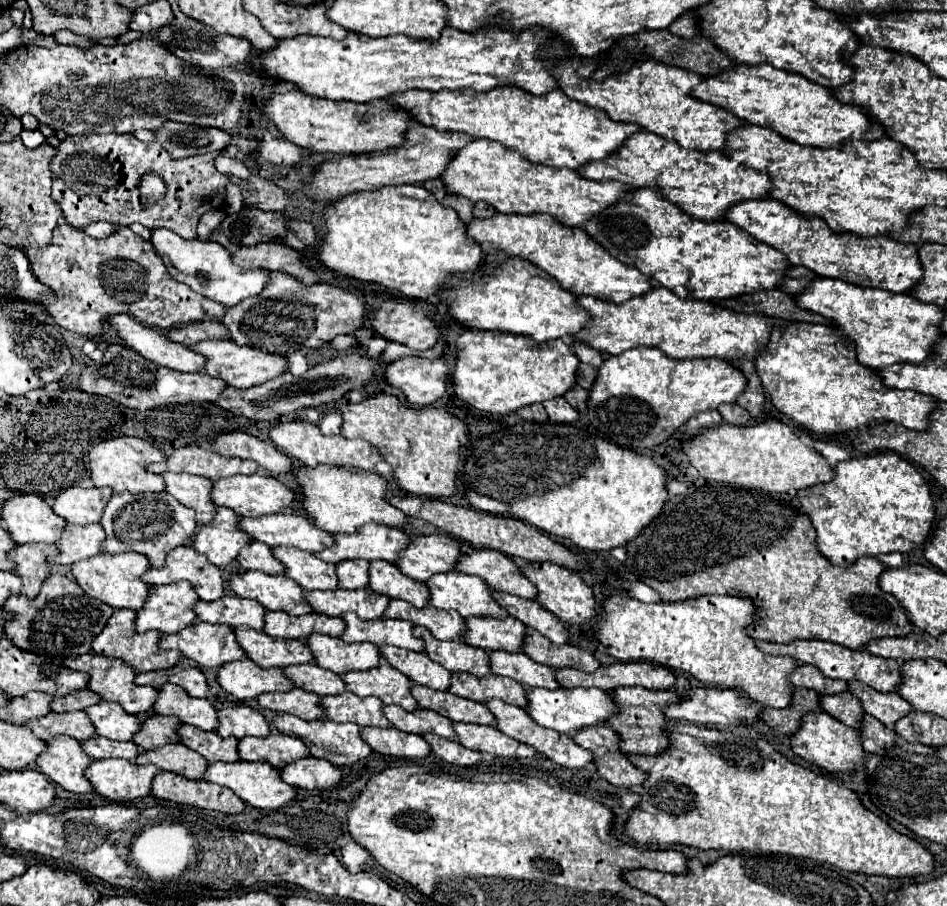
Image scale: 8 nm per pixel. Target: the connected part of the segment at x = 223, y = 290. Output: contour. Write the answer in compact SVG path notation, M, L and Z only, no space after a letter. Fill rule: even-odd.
M210 212L210 214L204 214L200 218L198 236L202 240L184 240L178 234L174 234L174 232L170 232L166 228L154 228L154 230L150 230L150 242L154 246L154 252L162 258L162 262L168 268L174 268L176 272L182 272L182 274L174 276L178 282L186 284L188 288L202 294L204 298L210 298L210 300L220 302L224 306L234 306L244 298L260 294L264 290L264 286L266 286L266 274L268 272L264 272L264 270L246 270L246 268L236 266L224 246L218 246L216 242L206 240L206 236L212 234L214 226L220 224L220 218L222 218L220 212Z

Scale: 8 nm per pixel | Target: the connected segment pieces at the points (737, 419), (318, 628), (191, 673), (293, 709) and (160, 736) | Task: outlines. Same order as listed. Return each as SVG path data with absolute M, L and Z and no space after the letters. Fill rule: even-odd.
M724 404L724 406L718 406L718 412L722 414L724 422L734 424L734 426L746 426L748 420L750 420L748 410L744 410L744 408L738 406L738 404Z
M266 612L264 628L272 638L296 638L304 640L306 636L320 632L328 636L340 636L344 632L346 624L342 618L322 616L322 614L306 614L306 616L288 616L284 612Z
M178 664L170 670L136 674L134 680L170 680L172 684L182 686L194 698L206 698L206 692L208 692L208 684L206 684L204 674L196 666L190 666L190 664Z
M294 688L290 692L280 692L280 694L260 694L256 698L258 706L264 710L272 710L272 712L286 712L286 714L294 714L302 720L316 720L322 718L324 712L318 706L320 696L310 694L306 690Z
M150 714L142 722L142 730L134 734L134 742L142 750L152 750L164 744L176 744L178 742L178 718L174 716L160 716L160 714Z

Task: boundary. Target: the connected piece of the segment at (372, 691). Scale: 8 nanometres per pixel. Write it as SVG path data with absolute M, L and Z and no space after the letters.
M382 660L376 668L364 672L346 672L340 676L346 682L346 692L356 696L376 696L384 704L398 704L408 712L414 712L416 700L410 696L410 680L394 670L386 660Z

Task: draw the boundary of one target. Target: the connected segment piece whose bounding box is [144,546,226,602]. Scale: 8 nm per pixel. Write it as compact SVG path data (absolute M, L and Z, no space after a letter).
M178 546L174 550L170 550L170 554L166 556L166 562L162 568L150 568L146 574L144 574L144 582L150 584L150 586L156 586L156 584L170 584L170 582L176 582L176 580L188 580L198 598L200 600L216 600L216 598L222 598L224 596L224 588L226 588L226 580L222 578L222 570L212 566L202 554L194 552L190 546Z

